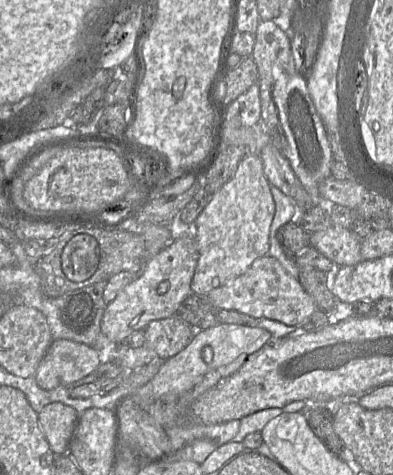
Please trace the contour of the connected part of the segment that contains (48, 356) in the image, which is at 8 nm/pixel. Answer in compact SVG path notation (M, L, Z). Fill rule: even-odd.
M52 339L34 378L43 389L65 387L94 373L99 365L99 357L91 345L68 339Z

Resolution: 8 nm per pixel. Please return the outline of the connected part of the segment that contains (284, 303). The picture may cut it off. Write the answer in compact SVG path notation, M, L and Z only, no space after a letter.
M274 257L257 258L245 273L230 283L207 294L216 309L235 310L256 318L268 318L289 326L297 325L312 315L318 307L298 279L292 277Z

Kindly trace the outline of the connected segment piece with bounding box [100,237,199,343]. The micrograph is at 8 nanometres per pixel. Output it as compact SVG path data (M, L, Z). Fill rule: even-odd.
M181 237L149 259L138 277L122 288L103 313L100 331L114 343L120 343L132 332L144 330L154 320L173 316L180 304L192 293L190 285L199 259L195 239Z

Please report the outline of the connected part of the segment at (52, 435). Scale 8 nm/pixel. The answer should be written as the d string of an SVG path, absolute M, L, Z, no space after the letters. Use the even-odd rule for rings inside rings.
M61 402L49 403L38 413L40 428L55 455L68 453L78 418L73 407Z

